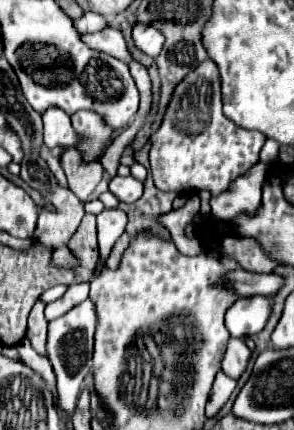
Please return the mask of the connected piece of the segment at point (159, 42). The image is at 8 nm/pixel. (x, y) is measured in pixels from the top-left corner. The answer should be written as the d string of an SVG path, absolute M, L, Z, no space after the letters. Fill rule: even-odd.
M137 24L133 28L133 40L139 50L143 50L149 56L157 56L165 44L165 36L151 24Z

